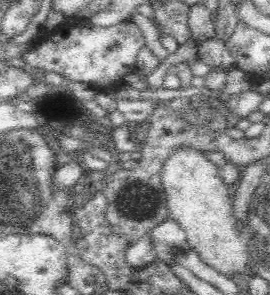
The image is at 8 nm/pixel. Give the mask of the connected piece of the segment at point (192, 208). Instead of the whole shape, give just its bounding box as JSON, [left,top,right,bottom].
[161,145,252,275]

